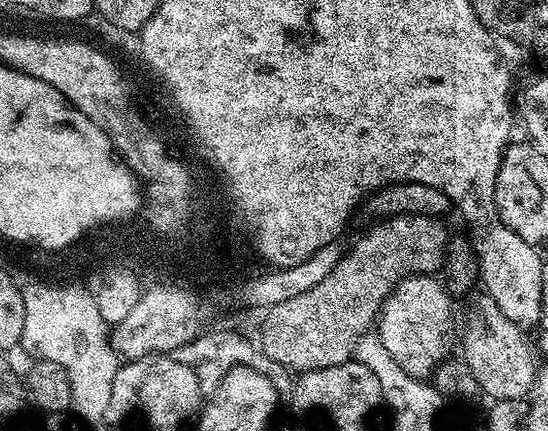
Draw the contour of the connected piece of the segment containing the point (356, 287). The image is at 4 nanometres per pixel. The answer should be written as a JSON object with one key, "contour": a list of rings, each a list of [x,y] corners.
{"contour":[[[409,213],[373,223],[318,285],[263,312],[258,347],[266,358],[295,373],[349,362],[360,339],[373,330],[392,288],[409,275],[435,276],[436,270],[445,265],[450,238],[438,220]]]}

